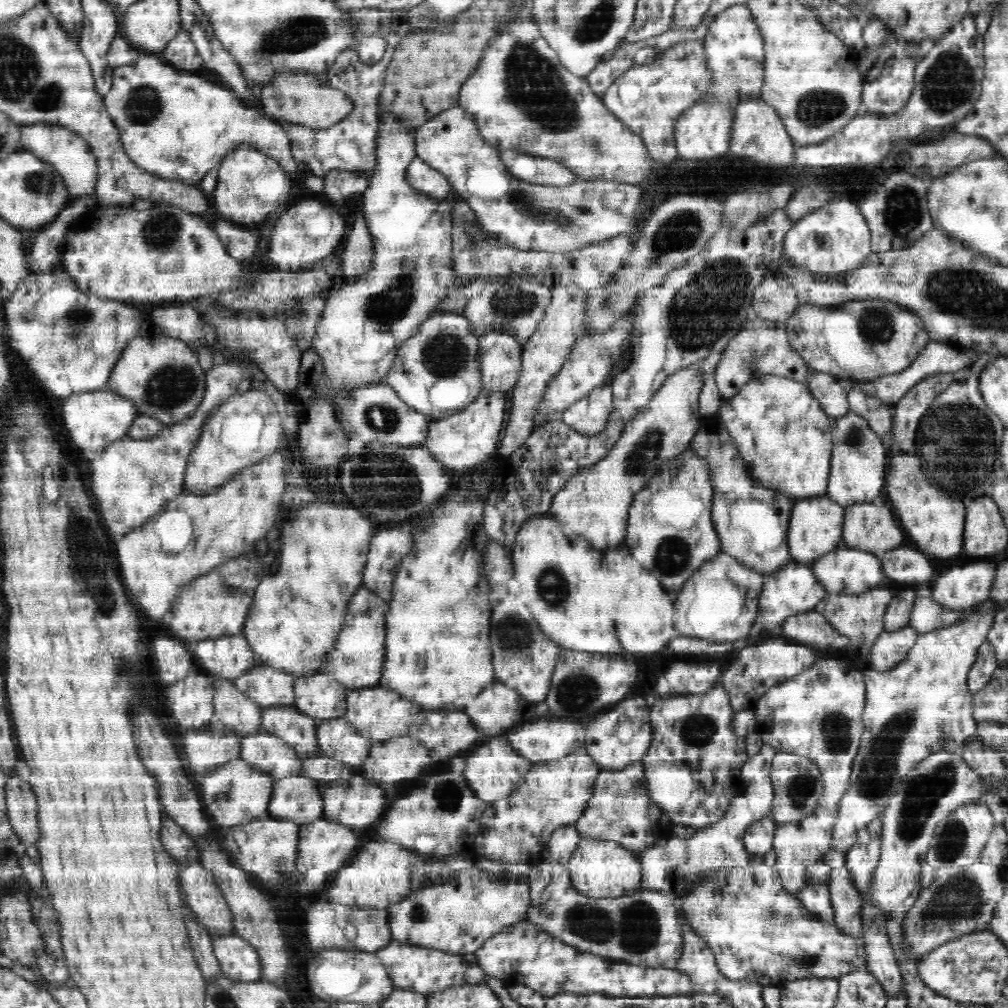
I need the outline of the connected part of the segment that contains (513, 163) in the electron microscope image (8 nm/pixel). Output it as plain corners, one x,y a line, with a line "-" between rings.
500,151
502,164
517,179
528,180
530,184
568,186
576,182
576,176
550,158
534,158
518,151

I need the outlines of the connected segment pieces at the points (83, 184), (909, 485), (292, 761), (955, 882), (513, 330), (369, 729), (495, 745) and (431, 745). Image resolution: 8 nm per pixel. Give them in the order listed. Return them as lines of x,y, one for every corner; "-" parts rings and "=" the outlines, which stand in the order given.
32,124
30,128
22,128
22,140
21,146
23,150
30,150
38,158
50,163
54,170
58,171
58,174
62,177
68,194
72,196
91,195
95,192
95,188
98,180
98,163
94,153
90,150
91,146
75,132
68,130
64,127
54,125
54,128
50,128
48,124
=
902,452
894,456
887,465
883,495
904,529
905,536
916,544
919,551
940,558
950,558
958,552
963,553
966,503
952,500
944,491
938,492
936,488
928,486
926,476
922,474
924,463
917,452
=
264,730
243,737
241,744
241,758
254,766
258,766
262,772
278,772
274,774
280,779
286,774
282,770
301,770
303,759
297,756
297,752
282,739
=
977,860
968,866
958,865
957,862
944,863
934,870
933,882
922,888
914,906
909,910
906,920
902,923
903,937
909,957
920,960
931,949
938,948
944,941
954,940
957,936
966,936
977,931
990,929
990,922
994,919
994,910
998,900
1004,892
1004,881
1001,876
1002,868
988,862
=
510,274
510,276
494,276
494,280
474,280
466,285
460,285
454,294
444,300
438,310
457,313
464,316
471,324
473,334
478,337
499,330
513,334
521,346
536,333
544,319
546,308
551,304
553,288
550,284
540,284
534,276
526,274
=
358,688
349,690
347,694
347,711
345,717
349,723
374,742
386,741
396,736
410,734
410,716
420,714
420,706
402,698
395,690
390,688
=
500,736
500,738
490,740
488,744
480,746
474,754
470,754
468,766
465,766
466,772
464,772
464,774
466,774
467,784
472,788
476,796
490,804
510,796
523,780
523,775
525,775
532,766
533,762
531,760
522,758
514,748
510,748
508,740
=
440,712
440,724
432,726
426,722
420,726
418,738
424,742
431,760
438,762
450,756
458,756
470,750
478,740
480,734
472,726
470,718
464,712

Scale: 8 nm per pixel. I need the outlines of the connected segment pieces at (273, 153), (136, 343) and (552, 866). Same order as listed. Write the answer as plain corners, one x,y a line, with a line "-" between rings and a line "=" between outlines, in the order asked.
142,54
132,64
114,69
112,88
103,100
106,110
120,131
121,143
130,160
133,160
138,168
144,168
146,172
158,177
188,184
198,183
206,172
217,168
226,155
238,146
246,144
280,161
280,165
284,165
285,171
292,176
292,181
298,178
298,165
294,161
286,129
272,118
263,117
257,111
249,109
224,83
214,84
194,74
176,72
172,66
164,66
158,58
=
145,316
136,336
112,369
107,388
134,403
139,414
146,414
164,425
172,425
190,416
206,392
206,372
200,367
196,350
184,341
166,337
=
541,860
524,868
530,889
530,908
527,921
548,935
568,943
582,952
594,952
598,956
626,960
630,964
642,964
648,968
675,968
675,961
682,953
682,934
680,929
680,910
672,904
670,894
657,889
635,889
618,897
590,897
573,887
569,867
561,862
542,862

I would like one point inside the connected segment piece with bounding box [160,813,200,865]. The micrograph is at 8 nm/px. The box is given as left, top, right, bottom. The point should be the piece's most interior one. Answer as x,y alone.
176,842

